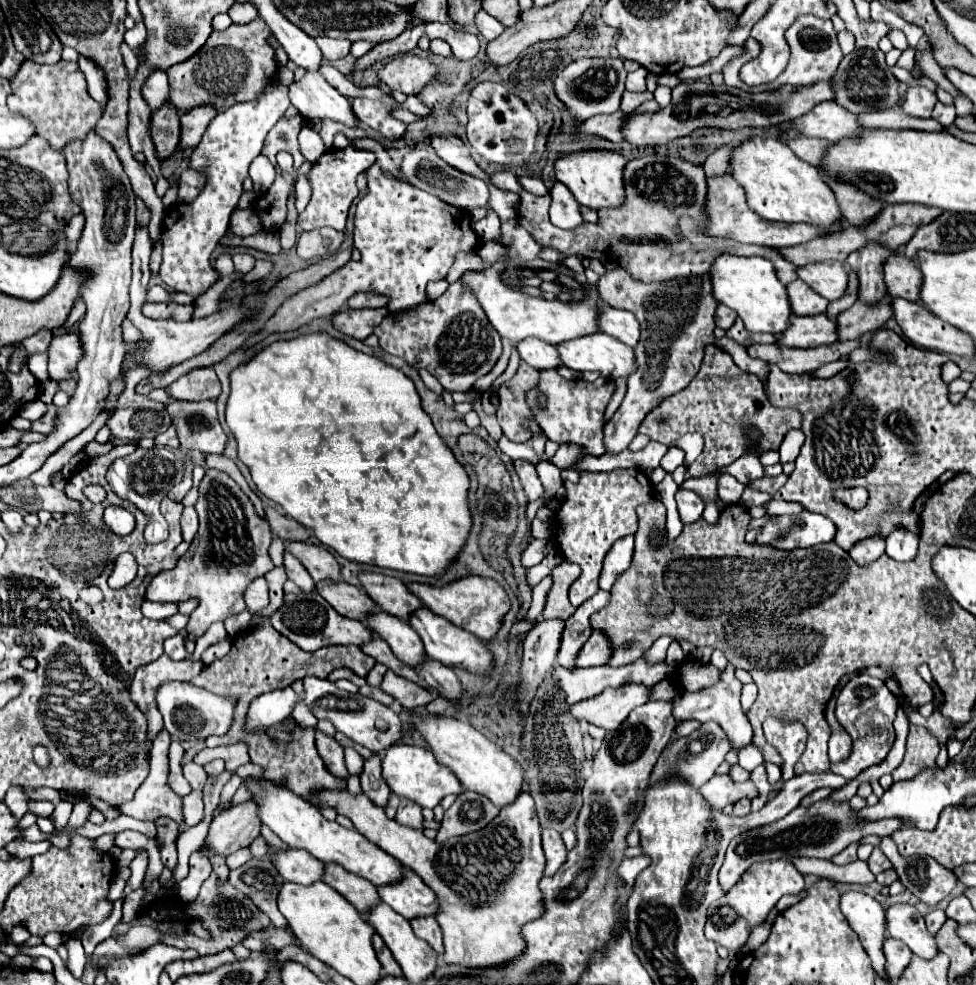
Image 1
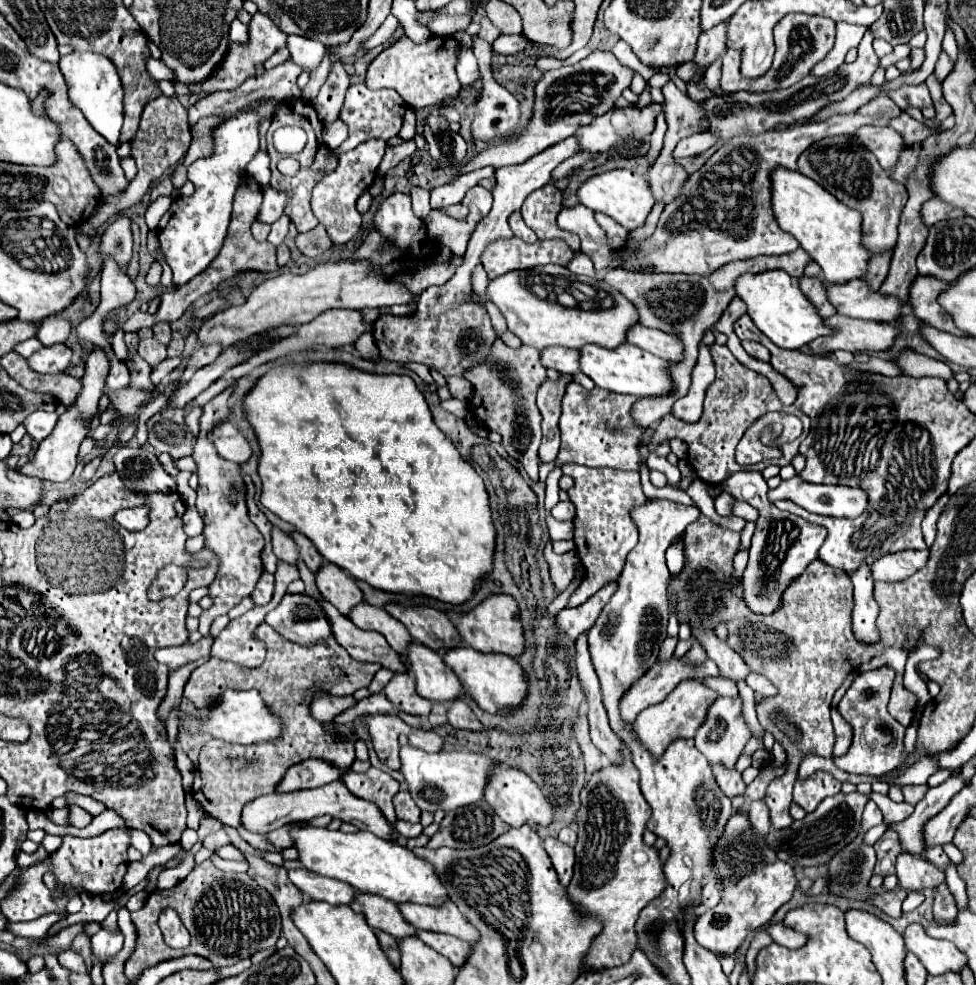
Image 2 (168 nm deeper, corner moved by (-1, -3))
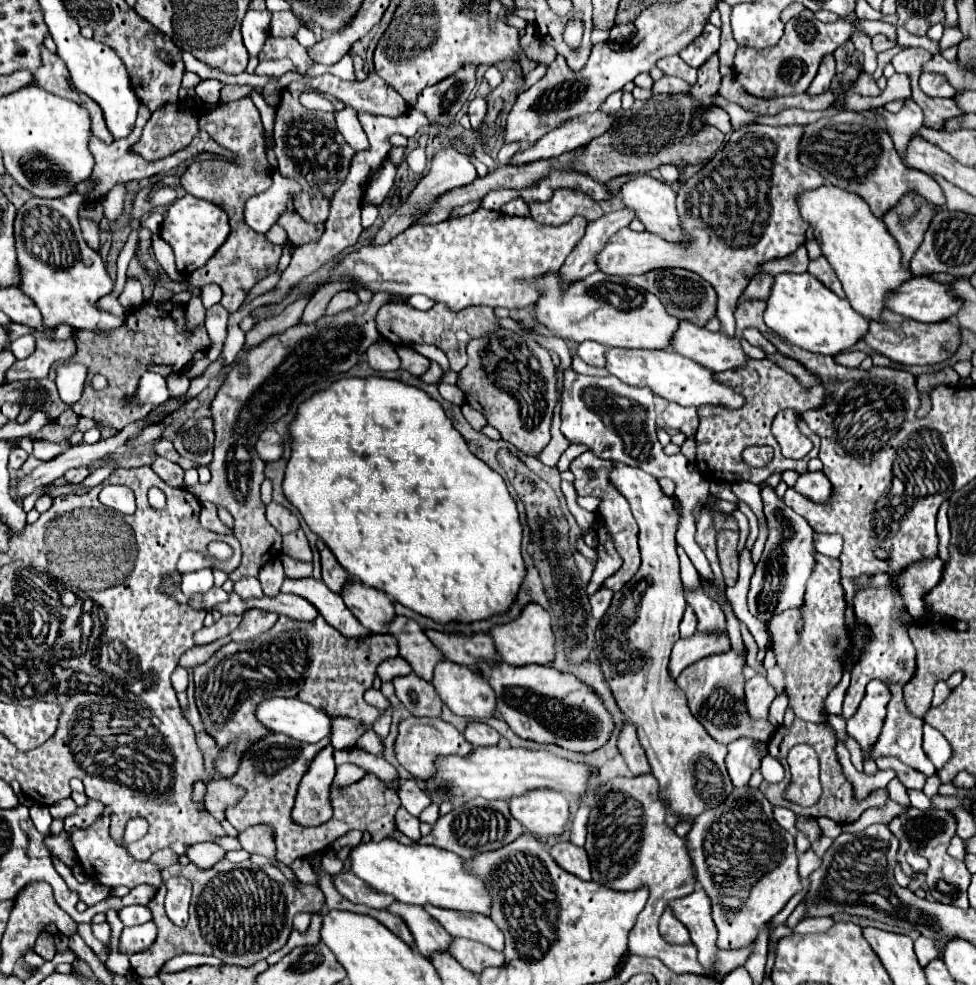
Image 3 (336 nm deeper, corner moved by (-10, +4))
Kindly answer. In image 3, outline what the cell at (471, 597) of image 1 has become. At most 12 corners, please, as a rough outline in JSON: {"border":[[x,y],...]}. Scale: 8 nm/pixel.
{"border":[[528,604],[492,628],[502,662],[554,662],[550,614]]}

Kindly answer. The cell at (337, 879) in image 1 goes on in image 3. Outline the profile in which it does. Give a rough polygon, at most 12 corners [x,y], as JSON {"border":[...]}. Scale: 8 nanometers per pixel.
{"border":[[394,902],[422,956],[448,952],[454,938],[422,906]]}

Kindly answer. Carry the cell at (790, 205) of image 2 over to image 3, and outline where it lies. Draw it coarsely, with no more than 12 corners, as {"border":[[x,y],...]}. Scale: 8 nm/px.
{"border":[[836,186],[798,206],[850,306],[882,320],[912,280],[860,196]]}

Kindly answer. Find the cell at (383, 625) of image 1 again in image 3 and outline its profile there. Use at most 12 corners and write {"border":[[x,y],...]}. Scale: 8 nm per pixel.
{"border":[[442,660],[436,692],[468,720],[498,718],[488,680],[468,666]]}

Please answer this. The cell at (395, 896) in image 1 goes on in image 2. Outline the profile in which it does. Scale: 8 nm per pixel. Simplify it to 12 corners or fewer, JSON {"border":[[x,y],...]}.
{"border":[[453,901],[443,907],[401,903],[415,929],[449,933],[469,943],[479,931]]}

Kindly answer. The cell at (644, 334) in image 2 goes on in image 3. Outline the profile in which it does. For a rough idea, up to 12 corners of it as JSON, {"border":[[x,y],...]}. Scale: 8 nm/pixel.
{"border":[[688,322],[672,340],[678,354],[712,372],[744,368],[738,336]]}

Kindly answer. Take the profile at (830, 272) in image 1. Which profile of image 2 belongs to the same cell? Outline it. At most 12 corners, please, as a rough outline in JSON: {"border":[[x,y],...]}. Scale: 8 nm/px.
{"border":[[863,279],[831,287],[839,315],[881,323],[901,317],[897,297],[871,293]]}

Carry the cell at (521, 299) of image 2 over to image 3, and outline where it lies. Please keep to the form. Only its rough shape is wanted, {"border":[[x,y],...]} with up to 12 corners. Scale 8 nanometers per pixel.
{"border":[[597,270],[560,292],[534,284],[540,324],[568,342],[668,350],[676,316],[646,294],[634,310],[594,296]]}

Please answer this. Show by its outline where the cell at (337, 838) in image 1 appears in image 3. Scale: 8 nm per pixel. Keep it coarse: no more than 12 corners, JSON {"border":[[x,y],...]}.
{"border":[[392,838],[352,872],[404,904],[490,916],[484,880],[454,852]]}

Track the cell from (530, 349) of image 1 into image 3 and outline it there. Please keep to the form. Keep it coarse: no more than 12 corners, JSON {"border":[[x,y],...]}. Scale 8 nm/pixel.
{"border":[[582,342],[578,354],[592,366],[606,366],[606,350],[596,342]]}

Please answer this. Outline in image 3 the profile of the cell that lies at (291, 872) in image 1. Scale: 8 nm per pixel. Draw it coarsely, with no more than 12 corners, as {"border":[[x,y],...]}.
{"border":[[352,872],[336,874],[338,892],[354,904],[386,910],[392,896]]}

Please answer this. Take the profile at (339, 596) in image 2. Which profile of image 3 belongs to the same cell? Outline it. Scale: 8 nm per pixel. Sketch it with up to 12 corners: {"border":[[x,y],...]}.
{"border":[[350,582],[342,598],[372,634],[390,634],[396,612],[384,592]]}

